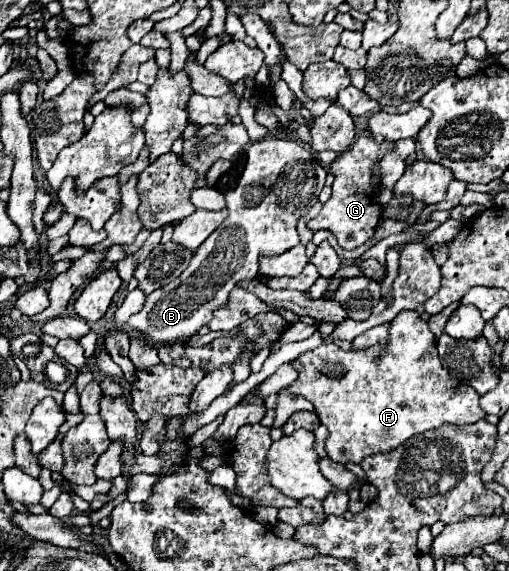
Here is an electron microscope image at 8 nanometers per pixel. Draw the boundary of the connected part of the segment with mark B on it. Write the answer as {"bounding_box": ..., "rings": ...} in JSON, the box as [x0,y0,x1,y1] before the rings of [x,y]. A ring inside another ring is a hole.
{"bounding_box":[129,137,325,345],"rings":[[[265,137],[261,141],[253,142],[249,149],[245,151],[243,159],[243,173],[237,181],[237,187],[229,189],[225,193],[229,217],[205,239],[203,247],[195,251],[189,267],[169,285],[163,289],[153,291],[147,297],[147,303],[143,311],[133,315],[129,319],[129,331],[141,331],[153,345],[163,345],[163,343],[173,343],[177,339],[187,339],[195,335],[203,325],[209,323],[213,311],[221,305],[227,303],[227,297],[231,289],[237,285],[237,281],[243,279],[255,279],[259,273],[259,255],[263,253],[273,253],[279,255],[295,245],[299,245],[299,235],[297,235],[297,219],[301,217],[303,209],[311,209],[317,203],[317,197],[325,185],[325,169],[317,163],[315,155],[307,149],[301,147],[297,141],[291,139],[279,139],[279,137]]]}

